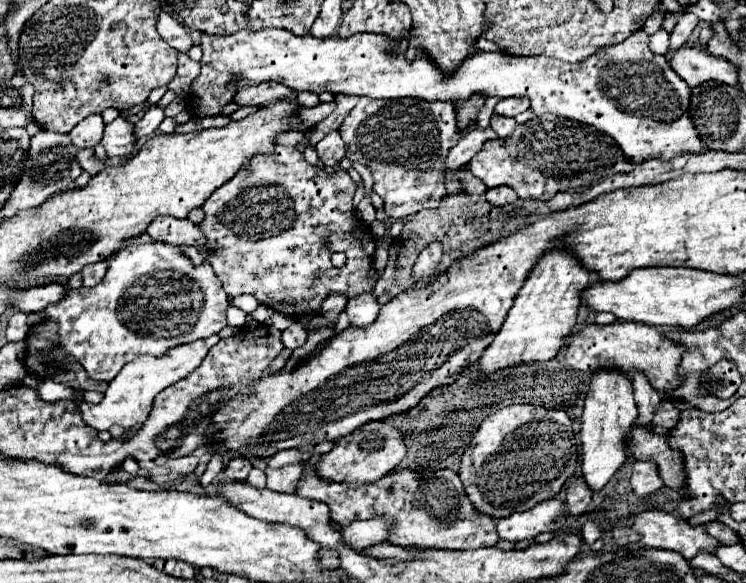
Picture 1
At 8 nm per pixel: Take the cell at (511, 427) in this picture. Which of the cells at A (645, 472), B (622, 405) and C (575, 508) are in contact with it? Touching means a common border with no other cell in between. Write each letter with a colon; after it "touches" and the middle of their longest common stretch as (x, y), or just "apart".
A: apart
B: touches (577, 441)
C: touches (566, 483)

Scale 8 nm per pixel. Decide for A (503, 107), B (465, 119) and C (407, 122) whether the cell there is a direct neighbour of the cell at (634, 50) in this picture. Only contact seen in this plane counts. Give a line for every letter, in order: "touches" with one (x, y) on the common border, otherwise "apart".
A: touches (518, 96)
B: touches (471, 96)
C: touches (406, 97)

